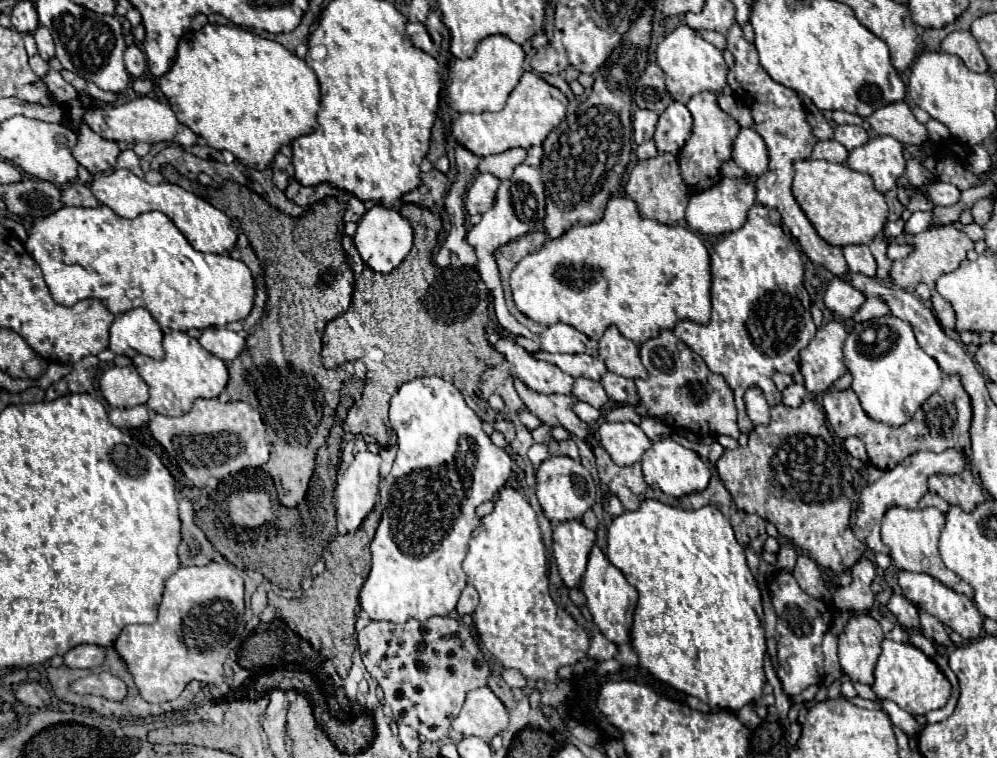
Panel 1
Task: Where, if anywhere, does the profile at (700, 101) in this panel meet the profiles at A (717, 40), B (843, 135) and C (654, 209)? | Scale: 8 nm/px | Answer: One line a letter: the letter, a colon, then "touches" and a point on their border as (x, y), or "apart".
A: apart
B: apart
C: touches (682, 176)

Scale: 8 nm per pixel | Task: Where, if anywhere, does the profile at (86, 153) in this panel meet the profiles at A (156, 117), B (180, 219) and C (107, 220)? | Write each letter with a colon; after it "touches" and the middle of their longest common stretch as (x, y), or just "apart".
A: touches (100, 135)
B: touches (105, 172)
C: apart

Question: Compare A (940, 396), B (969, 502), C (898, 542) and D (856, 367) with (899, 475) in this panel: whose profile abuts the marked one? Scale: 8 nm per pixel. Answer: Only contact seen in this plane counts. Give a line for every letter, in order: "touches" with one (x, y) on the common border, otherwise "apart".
A: touches (927, 450)
B: touches (944, 473)
C: touches (881, 523)
D: apart

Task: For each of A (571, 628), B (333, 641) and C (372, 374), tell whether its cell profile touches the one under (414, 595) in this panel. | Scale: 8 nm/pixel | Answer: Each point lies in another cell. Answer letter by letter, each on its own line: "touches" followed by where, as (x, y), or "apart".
A: touches (466, 553)
B: touches (370, 561)
C: touches (442, 379)

